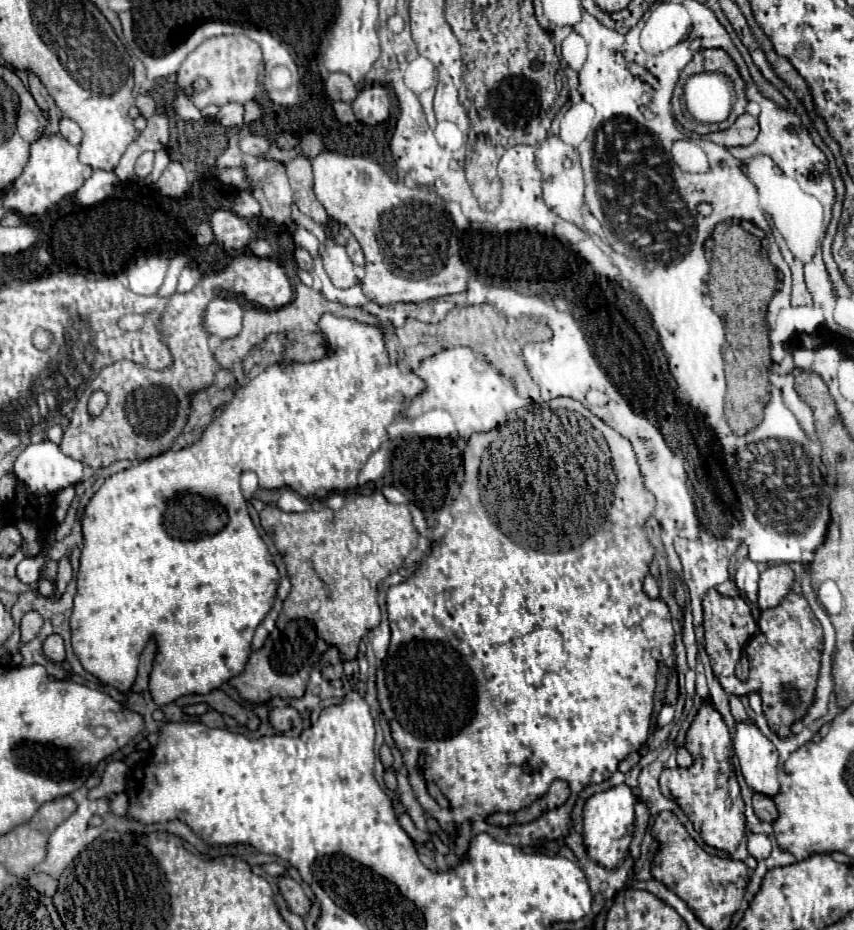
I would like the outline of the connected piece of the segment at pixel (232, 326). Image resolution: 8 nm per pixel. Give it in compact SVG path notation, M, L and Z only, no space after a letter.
M215 298L205 312L205 328L219 338L233 338L241 330L243 306L235 298Z

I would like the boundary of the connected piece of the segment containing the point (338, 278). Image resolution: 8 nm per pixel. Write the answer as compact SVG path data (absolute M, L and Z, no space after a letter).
M329 240L325 244L323 266L325 266L325 272L329 274L331 282L337 288L349 288L349 286L353 286L357 282L357 276L353 272L353 262L349 260L345 246L341 246L341 244L333 242L333 240Z

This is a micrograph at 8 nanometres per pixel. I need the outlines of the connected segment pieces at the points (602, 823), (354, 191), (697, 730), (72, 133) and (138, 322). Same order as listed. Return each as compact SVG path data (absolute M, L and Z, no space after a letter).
M627 784L613 786L605 792L597 792L587 798L583 806L583 844L593 862L603 868L617 868L621 860L629 852L629 844L635 828L635 812L633 812L635 796Z
M321 152L315 158L309 158L313 168L313 190L317 200L325 206L327 214L345 224L365 254L365 278L363 292L375 304L391 304L391 302L423 302L429 298L439 298L445 294L465 292L473 270L461 258L461 232L453 224L449 212L443 208L441 196L421 186L405 186L403 182L395 182L387 176L387 172L371 158L363 156L341 156L335 152Z
M709 704L701 706L691 728L687 730L685 748L691 752L693 764L689 768L665 768L659 778L661 792L679 804L707 846L733 854L745 836L745 804L741 800L735 768L731 764L733 744L727 726L721 714Z
M61 118L59 120L59 130L61 130L61 136L65 140L69 140L71 144L79 144L81 142L81 128L77 122L73 122L71 118Z
M125 314L117 326L123 330L123 332L137 332L145 326L145 320L147 320L147 314Z

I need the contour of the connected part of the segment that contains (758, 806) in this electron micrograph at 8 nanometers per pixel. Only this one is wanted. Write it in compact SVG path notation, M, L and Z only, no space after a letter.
M753 794L753 808L755 808L755 814L757 814L757 818L761 822L773 824L777 820L777 816L779 816L773 800L763 796L763 794Z

